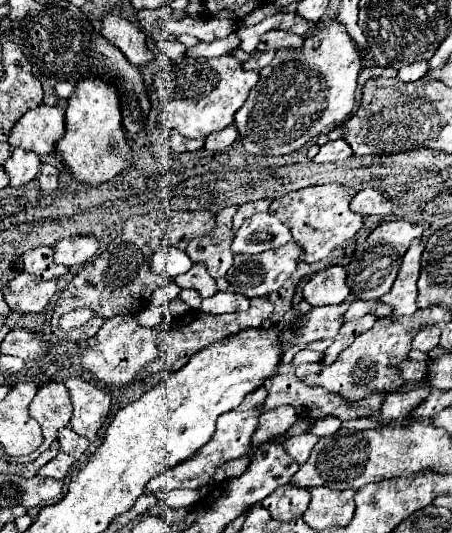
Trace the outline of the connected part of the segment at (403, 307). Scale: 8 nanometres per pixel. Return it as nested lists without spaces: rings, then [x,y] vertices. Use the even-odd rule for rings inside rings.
[[[416,239],[410,249],[406,251],[406,255],[402,257],[402,267],[398,271],[398,277],[392,285],[392,289],[380,297],[382,303],[392,307],[392,313],[388,317],[378,317],[382,319],[398,319],[404,315],[412,315],[418,307],[416,307],[416,279],[420,275],[420,255],[422,255],[424,245]]]

